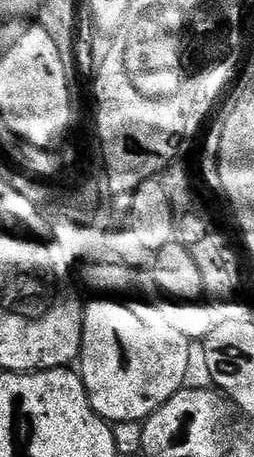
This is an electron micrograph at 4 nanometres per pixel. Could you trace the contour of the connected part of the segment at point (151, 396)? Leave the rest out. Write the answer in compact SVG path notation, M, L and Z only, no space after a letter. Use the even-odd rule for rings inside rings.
M96 299L100 301L87 302L84 305L84 330L82 331L82 343L80 344L80 355L78 358L78 372L80 378L84 380L84 386L88 392L90 403L94 407L96 414L102 420L109 423L120 421L138 421L145 422L148 416L153 413L158 407L162 407L162 403L166 403L170 398L178 392L178 390L185 388L188 377L188 364L192 361L192 353L188 350L190 341L185 338L181 332L173 325L173 318L163 313L156 305L147 305L147 300L139 299L140 301L124 301L128 299Z

